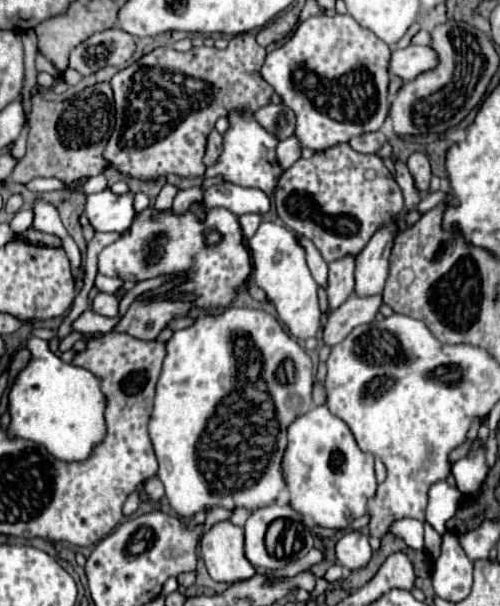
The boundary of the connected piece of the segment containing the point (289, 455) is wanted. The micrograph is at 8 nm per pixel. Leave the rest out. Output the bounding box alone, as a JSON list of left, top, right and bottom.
[281,405,377,529]

